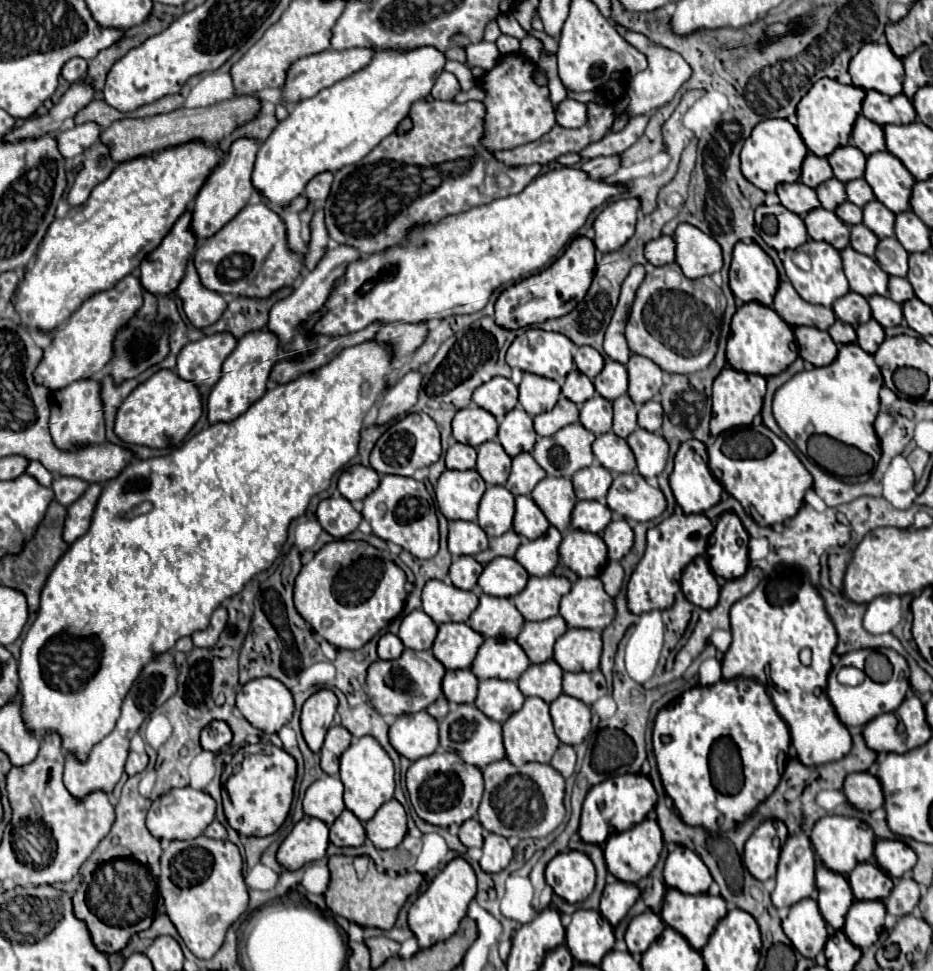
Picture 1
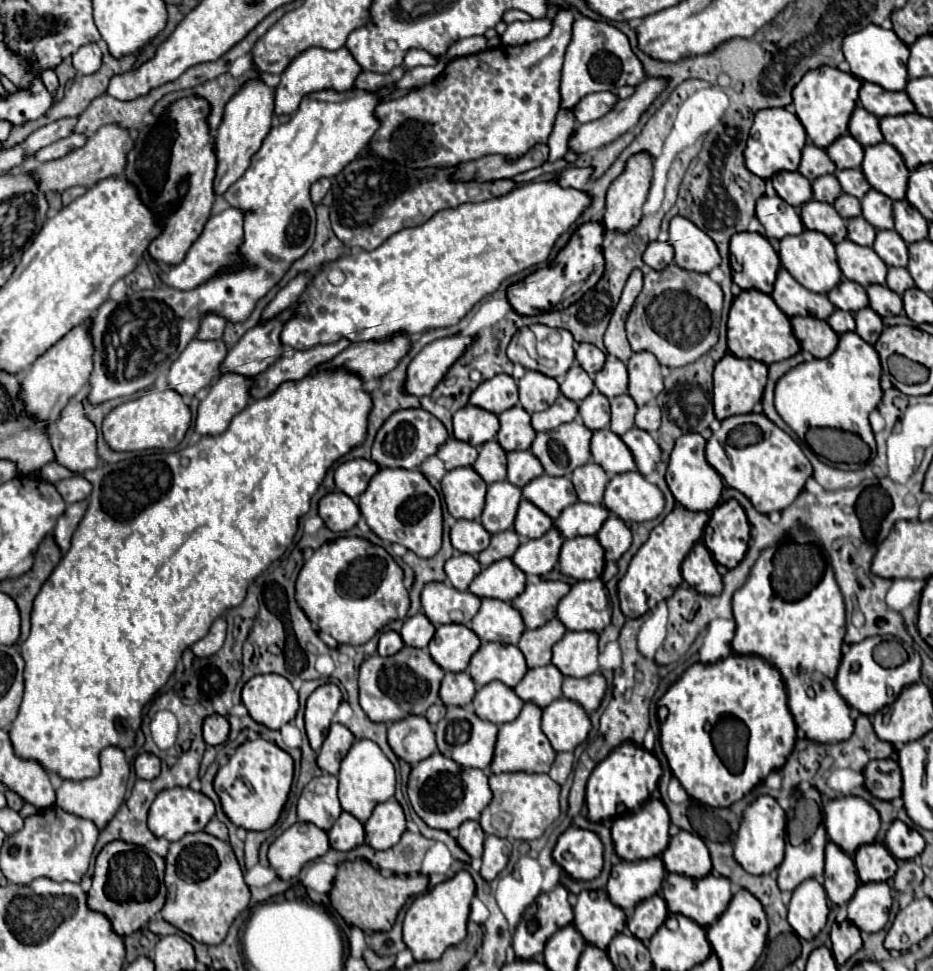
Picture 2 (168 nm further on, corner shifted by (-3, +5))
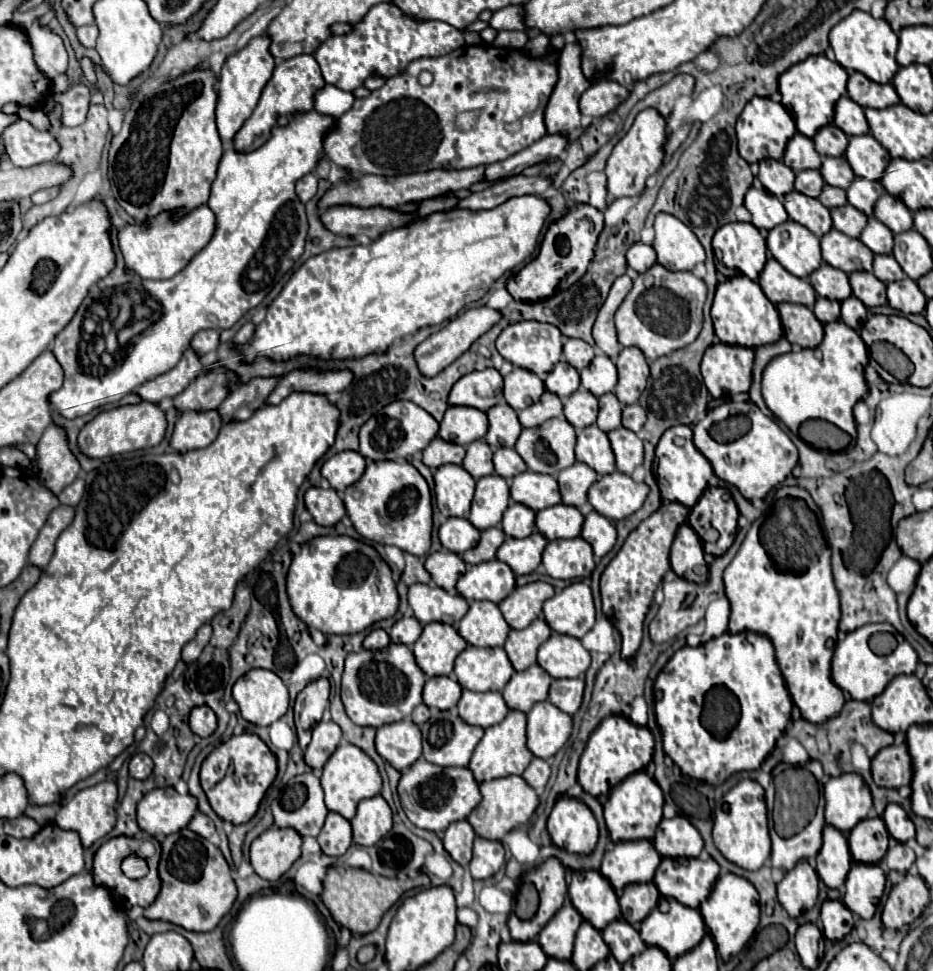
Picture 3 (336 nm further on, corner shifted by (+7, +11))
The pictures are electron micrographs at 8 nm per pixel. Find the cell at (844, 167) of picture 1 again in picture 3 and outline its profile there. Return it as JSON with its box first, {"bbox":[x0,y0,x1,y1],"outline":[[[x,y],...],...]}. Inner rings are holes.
{"bbox":[813,125,847,157],"outline":[[[827,125],[819,129],[819,133],[813,137],[813,143],[821,157],[841,157],[847,149],[847,135],[839,127]]]}

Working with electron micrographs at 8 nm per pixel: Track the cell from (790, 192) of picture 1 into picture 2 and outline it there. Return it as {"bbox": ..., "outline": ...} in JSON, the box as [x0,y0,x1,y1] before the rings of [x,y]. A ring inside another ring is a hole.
{"bbox":[771,171,813,207],"outline":[[[779,171],[771,177],[771,183],[777,191],[777,195],[787,201],[793,207],[801,207],[813,197],[811,183],[797,171]]]}

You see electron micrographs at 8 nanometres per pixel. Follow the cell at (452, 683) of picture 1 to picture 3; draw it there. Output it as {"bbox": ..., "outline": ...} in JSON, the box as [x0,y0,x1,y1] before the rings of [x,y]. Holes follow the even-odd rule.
{"bbox":[423,675,461,709],"outline":[[[439,675],[439,677],[431,677],[425,683],[423,689],[423,701],[429,707],[437,707],[437,709],[451,709],[457,705],[459,697],[461,697],[461,685],[449,677],[449,675]]]}

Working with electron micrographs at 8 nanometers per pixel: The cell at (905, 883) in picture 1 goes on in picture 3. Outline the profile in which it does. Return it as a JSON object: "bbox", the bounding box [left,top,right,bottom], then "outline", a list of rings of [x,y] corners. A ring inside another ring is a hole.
{"bbox":[885,841,915,873],"outline":[[[891,841],[889,851],[887,851],[887,855],[885,855],[885,863],[887,863],[887,867],[893,869],[893,871],[907,873],[909,867],[915,863],[915,853],[913,853],[913,849],[909,849],[905,843]]]}

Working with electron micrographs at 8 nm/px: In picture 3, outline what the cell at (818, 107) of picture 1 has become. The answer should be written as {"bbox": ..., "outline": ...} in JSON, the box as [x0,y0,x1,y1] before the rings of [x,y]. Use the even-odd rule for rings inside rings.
{"bbox":[779,55,849,137],"outline":[[[811,55],[803,63],[789,67],[779,77],[779,91],[783,95],[781,103],[785,107],[791,107],[799,133],[803,133],[805,137],[813,137],[823,125],[829,125],[833,121],[835,103],[845,95],[847,79],[849,73],[839,63],[829,61],[825,55]]]}

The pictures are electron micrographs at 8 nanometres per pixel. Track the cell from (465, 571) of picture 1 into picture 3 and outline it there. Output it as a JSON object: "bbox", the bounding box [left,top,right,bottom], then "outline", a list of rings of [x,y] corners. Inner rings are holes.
{"bbox":[425,551,467,593],"outline":[[[437,551],[431,553],[425,561],[425,569],[431,573],[433,581],[443,587],[447,593],[455,593],[455,583],[457,579],[465,573],[467,565],[465,561],[451,551]]]}

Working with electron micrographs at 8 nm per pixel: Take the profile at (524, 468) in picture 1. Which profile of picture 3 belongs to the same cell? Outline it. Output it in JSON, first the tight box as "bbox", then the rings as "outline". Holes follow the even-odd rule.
{"bbox":[493,447,527,479],"outline":[[[503,447],[503,449],[497,449],[495,455],[493,455],[493,465],[495,465],[495,473],[501,475],[503,479],[511,479],[519,473],[523,473],[527,469],[525,461],[519,457],[519,453],[511,447]]]}

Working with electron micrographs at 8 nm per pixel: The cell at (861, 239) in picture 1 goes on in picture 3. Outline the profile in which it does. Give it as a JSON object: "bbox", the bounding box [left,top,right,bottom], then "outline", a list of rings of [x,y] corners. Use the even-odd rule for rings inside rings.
{"bbox":[831,205,867,237],"outline":[[[853,205],[831,209],[831,217],[833,217],[833,227],[849,237],[859,237],[867,225],[867,217]]]}

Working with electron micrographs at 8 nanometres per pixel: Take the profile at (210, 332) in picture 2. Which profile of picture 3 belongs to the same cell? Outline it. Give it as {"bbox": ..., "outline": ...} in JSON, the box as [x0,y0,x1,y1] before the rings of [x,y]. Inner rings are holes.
{"bbox":[191,329,219,355],"outline":[[[203,329],[191,339],[191,347],[199,355],[205,355],[207,351],[211,351],[217,345],[219,345],[219,331],[215,331],[215,329]]]}

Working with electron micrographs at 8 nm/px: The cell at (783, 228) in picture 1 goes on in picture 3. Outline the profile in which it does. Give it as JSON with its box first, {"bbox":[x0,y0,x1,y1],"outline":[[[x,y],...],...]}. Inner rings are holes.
{"bbox":[745,185,789,231],"outline":[[[753,185],[747,191],[745,207],[753,215],[751,223],[757,229],[767,229],[769,231],[775,225],[781,225],[781,223],[785,223],[789,219],[783,203],[773,193],[767,193],[767,189],[763,189],[763,187]]]}

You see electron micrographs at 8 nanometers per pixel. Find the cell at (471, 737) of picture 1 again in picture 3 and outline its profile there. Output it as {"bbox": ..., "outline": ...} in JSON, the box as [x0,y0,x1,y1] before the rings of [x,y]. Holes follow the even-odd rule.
{"bbox":[421,709,483,767],"outline":[[[431,709],[431,717],[421,725],[423,757],[435,765],[467,767],[483,729],[467,725],[455,709]]]}

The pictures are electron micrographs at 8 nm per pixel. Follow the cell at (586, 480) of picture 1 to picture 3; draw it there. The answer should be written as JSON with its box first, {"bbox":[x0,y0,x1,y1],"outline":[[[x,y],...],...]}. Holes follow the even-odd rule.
{"bbox":[557,463,597,507],"outline":[[[573,463],[571,467],[563,469],[557,477],[559,491],[565,505],[583,507],[587,505],[587,491],[597,481],[597,473],[585,463]]]}

